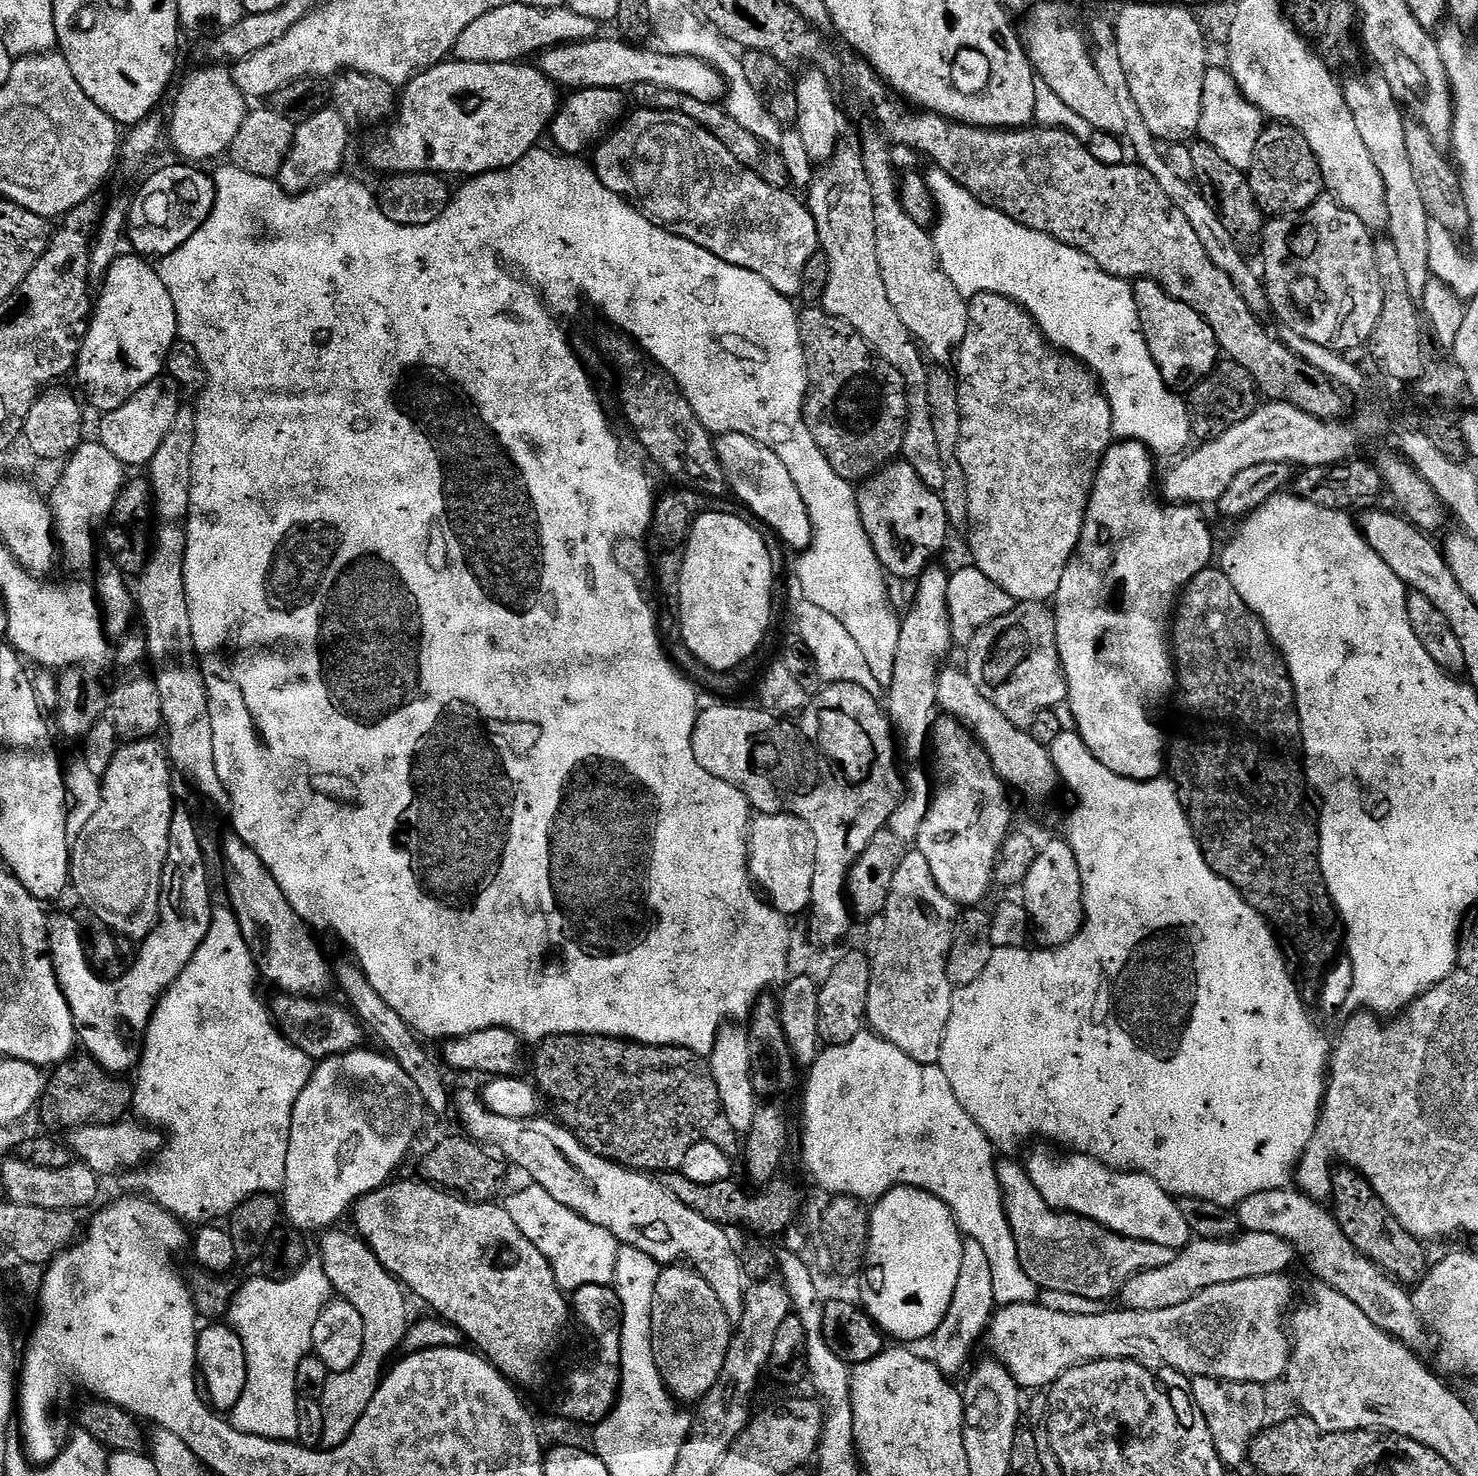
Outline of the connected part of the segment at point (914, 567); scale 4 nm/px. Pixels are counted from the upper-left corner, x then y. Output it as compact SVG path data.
M893 462L856 488L856 505L872 549L889 577L919 578L944 548L950 533L948 515L939 491L925 486L914 468Z

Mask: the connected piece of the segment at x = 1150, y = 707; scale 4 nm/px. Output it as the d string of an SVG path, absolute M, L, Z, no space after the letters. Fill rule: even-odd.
M1113 442L1108 445L1108 451L1104 453L1104 457L1102 458L1102 462L1100 463L1100 469L1096 472L1096 481L1094 482L1094 486L1092 487L1092 496L1088 500L1088 509L1086 510L1086 514L1084 515L1084 525L1082 526L1082 534L1080 535L1080 545L1076 548L1076 555L1073 556L1071 562L1066 566L1066 574L1062 574L1062 582L1058 586L1058 590L1056 591L1056 595L1054 597L1054 605L1056 604L1056 608L1054 607L1054 619L1056 622L1056 650L1057 654L1060 656L1060 666L1064 674L1064 681L1068 684L1068 699L1066 701L1066 708L1069 708L1072 711L1072 720L1076 725L1074 725L1075 731L1079 733L1079 736L1084 743L1085 747L1088 748L1090 754L1094 756L1094 758L1098 762L1102 762L1102 766L1106 766L1106 770L1110 770L1114 774L1118 774L1122 778L1130 778L1131 780L1159 780L1161 779L1162 773L1166 768L1166 732L1164 736L1164 732L1160 729L1160 707L1164 704L1164 699L1171 697L1174 692L1174 657L1170 651L1170 621L1174 616L1174 609L1177 607L1178 600L1177 597L1172 597L1175 592L1179 593L1183 590L1184 587L1188 583L1191 582L1193 578L1196 577L1197 574L1203 568L1209 567L1213 563L1214 560L1214 552L1212 556L1212 532L1208 529L1208 524L1204 521L1204 516L1199 507L1196 506L1165 506L1163 503L1158 504L1156 501L1152 500L1151 492L1152 492L1152 460L1153 457L1149 455L1147 451L1141 445L1135 442Z

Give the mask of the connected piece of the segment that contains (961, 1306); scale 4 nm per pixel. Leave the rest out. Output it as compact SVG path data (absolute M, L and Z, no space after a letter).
M964 1240L964 1253L960 1263L960 1273L956 1289L952 1295L950 1306L942 1318L942 1322L934 1329L931 1336L919 1341L914 1351L926 1362L936 1367L936 1371L945 1377L952 1378L952 1375L963 1366L976 1344L976 1339L981 1339L982 1333L987 1329L994 1311L994 1301L991 1290L992 1276L990 1266L986 1262L986 1254L982 1246L973 1240Z

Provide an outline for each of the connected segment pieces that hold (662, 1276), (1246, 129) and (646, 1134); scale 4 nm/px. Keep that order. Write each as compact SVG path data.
M680 1266L661 1269L651 1304L651 1336L654 1362L668 1391L677 1401L699 1402L720 1381L727 1347L712 1348L712 1307L717 1289L710 1287L695 1271Z
M1209 67L1204 74L1202 86L1202 118L1200 119L1199 139L1209 144L1230 162L1239 172L1247 173L1254 162L1254 146L1265 130L1266 120L1259 108L1249 103L1232 81L1231 73L1223 67Z
M548 1034L535 1045L535 1048L536 1057L532 1060L532 1072L536 1075L534 1084L543 1095L545 1092L556 1103L556 1112L560 1115L558 1117L559 1123L569 1132L572 1132L593 1155L600 1156L603 1160L613 1160L616 1164L621 1164L624 1168L631 1168L634 1172L663 1173L671 1165L668 1163L672 1159L673 1163L691 1144L698 1144L701 1140L709 1139L710 1133L708 1131L711 1130L712 1123L716 1119L718 1121L721 1119L720 1095L716 1089L716 1083L712 1080L711 1071L705 1065L704 1068L700 1065L703 1064L701 1057L685 1048L676 1048L673 1044L638 1044L623 1038L582 1036L579 1034Z

